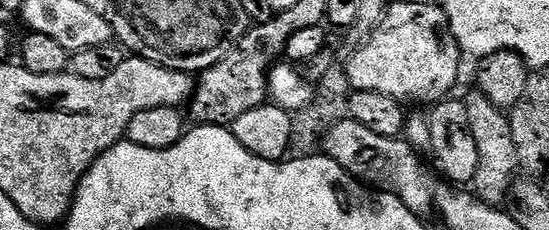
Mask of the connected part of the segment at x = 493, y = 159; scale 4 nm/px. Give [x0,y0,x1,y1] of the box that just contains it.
[463,89,518,205]

